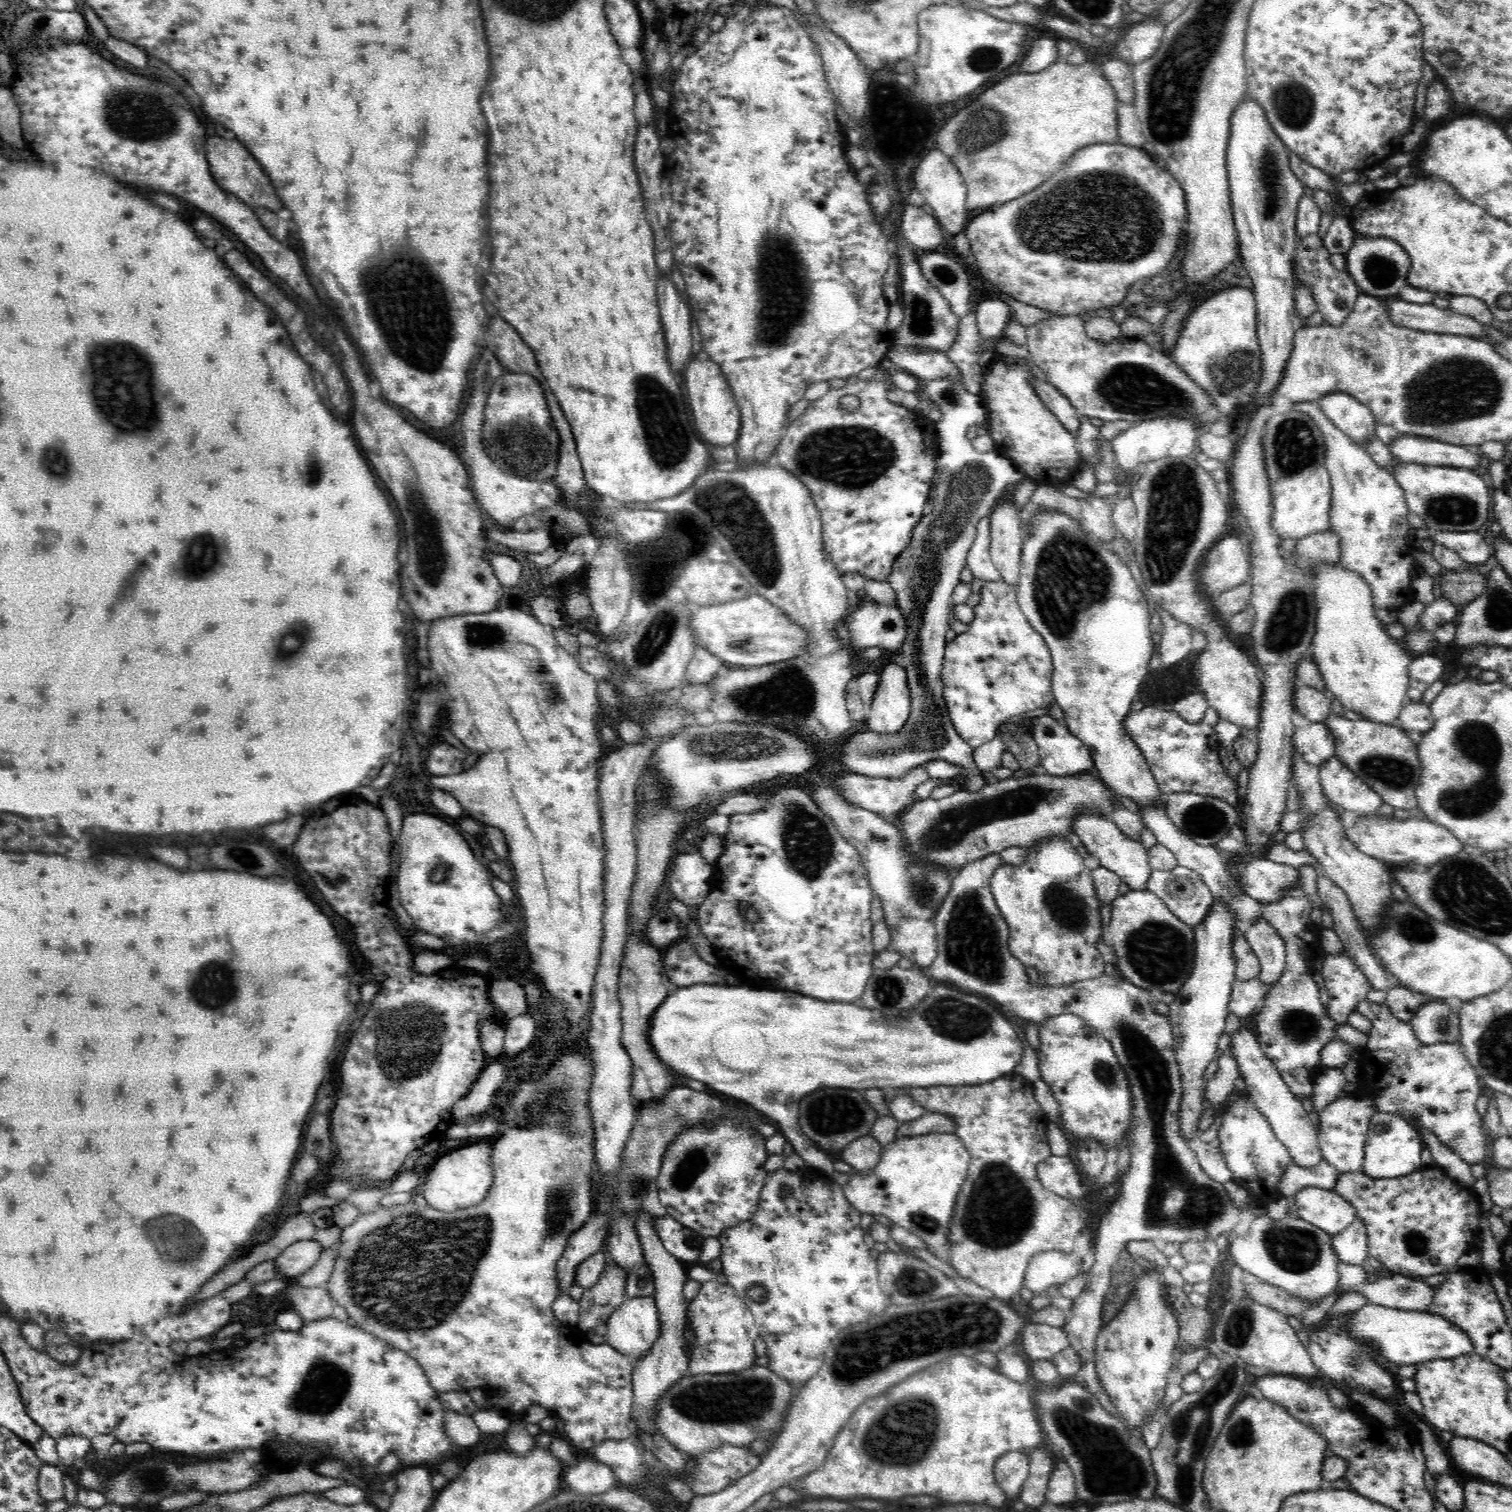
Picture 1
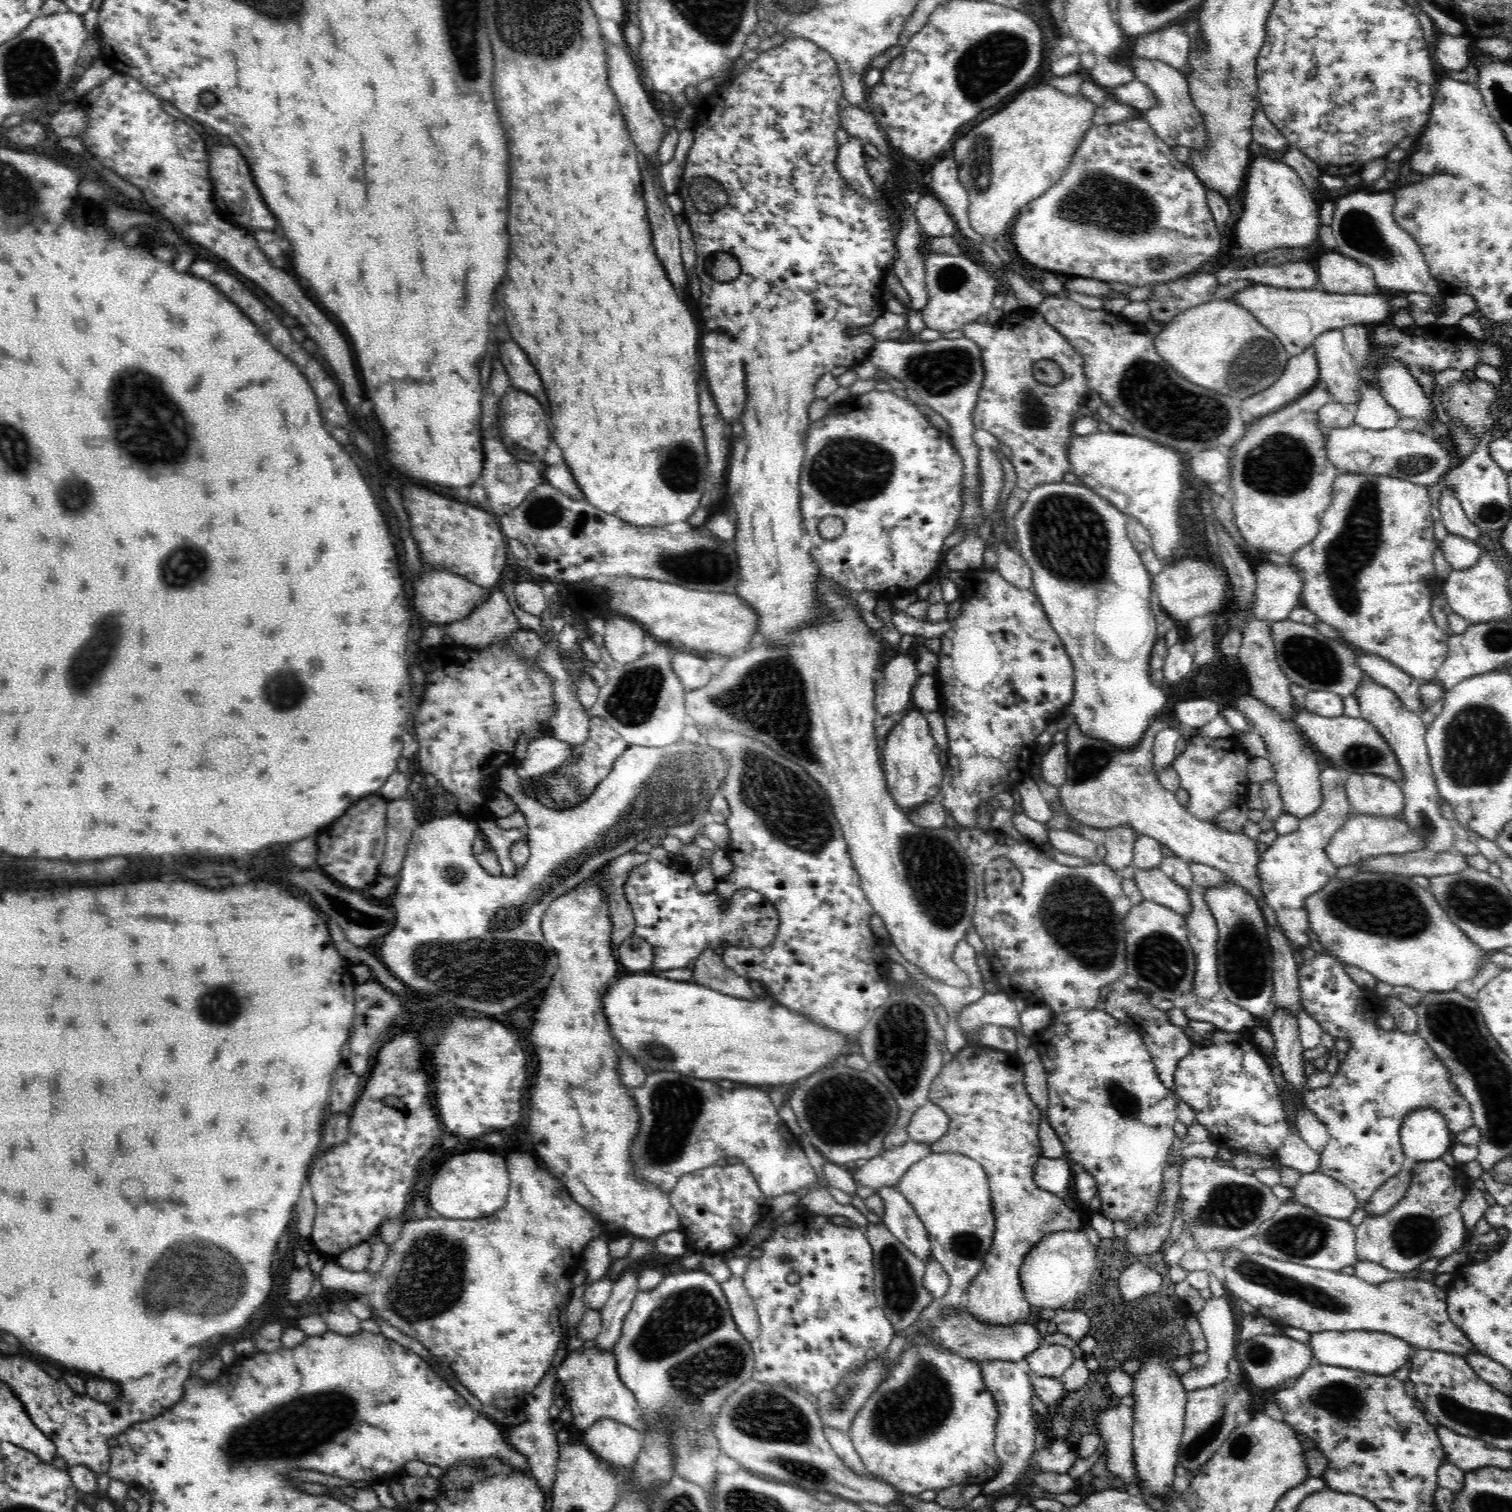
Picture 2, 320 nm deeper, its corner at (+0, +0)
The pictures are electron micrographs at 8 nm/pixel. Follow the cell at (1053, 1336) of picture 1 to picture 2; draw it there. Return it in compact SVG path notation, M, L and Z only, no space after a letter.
M1041 1344L1026 1356L1030 1370L1036 1376L1061 1379L1072 1366L1076 1355L1073 1349L1068 1349L1063 1345Z

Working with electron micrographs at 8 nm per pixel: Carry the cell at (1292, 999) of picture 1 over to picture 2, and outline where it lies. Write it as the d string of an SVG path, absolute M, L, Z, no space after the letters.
M1324 766L1321 770L1323 801L1320 809L1301 819L1296 832L1279 835L1263 853L1259 854L1257 871L1264 900L1266 905L1274 909L1286 940L1292 942L1295 947L1294 953L1299 952L1298 948L1310 944L1308 930L1311 928L1306 911L1306 897L1319 891L1338 874L1339 868L1332 864L1325 848L1333 834L1342 828L1346 819L1353 813L1344 788L1348 776L1350 773L1340 767Z

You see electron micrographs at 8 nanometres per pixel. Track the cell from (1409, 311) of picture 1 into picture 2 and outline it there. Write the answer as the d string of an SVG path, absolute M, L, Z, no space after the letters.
M1252 284L1232 296L1231 300L1237 302L1242 308L1249 310L1267 329L1273 332L1284 345L1288 356L1298 356L1313 346L1314 340L1322 333L1331 329L1342 329L1350 324L1368 324L1374 322L1376 324L1389 324L1393 314L1397 309L1390 306L1388 301L1381 295L1343 295L1336 293L1328 293L1322 288L1314 289L1286 289L1275 288L1274 286L1266 286L1264 284Z

